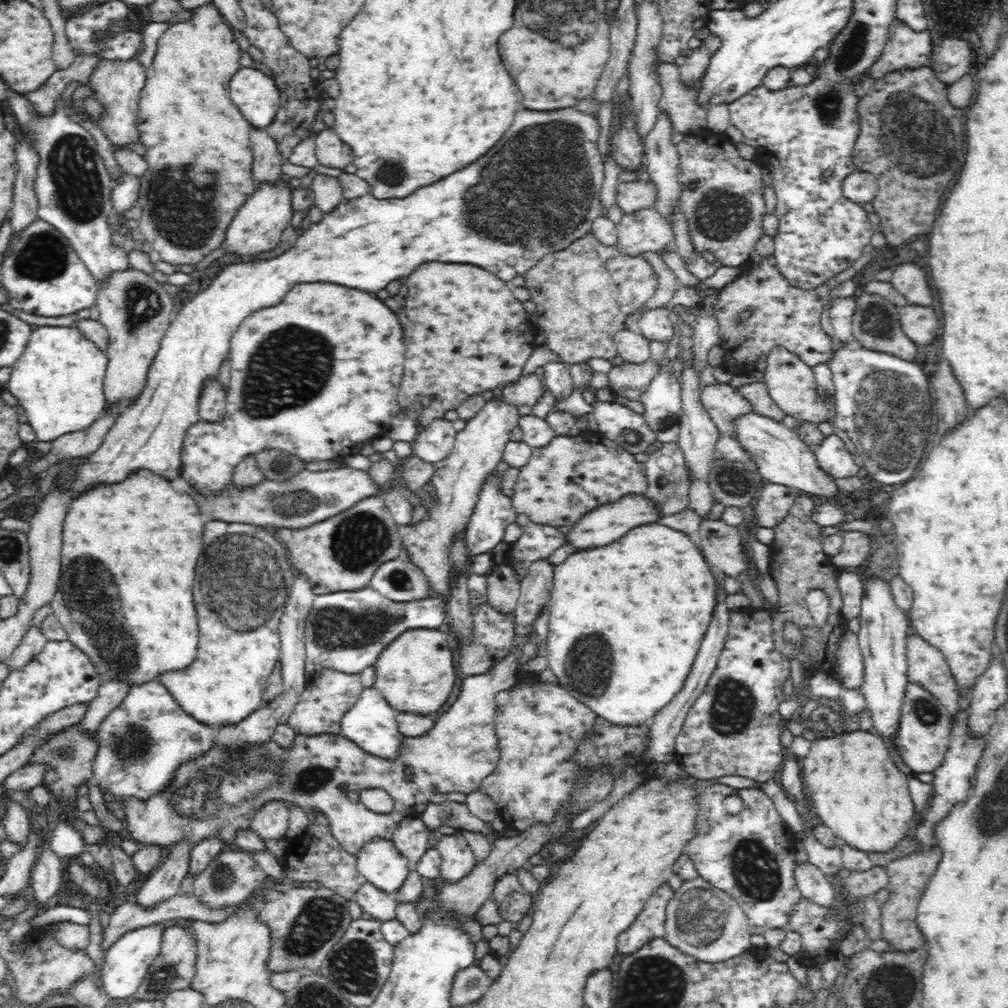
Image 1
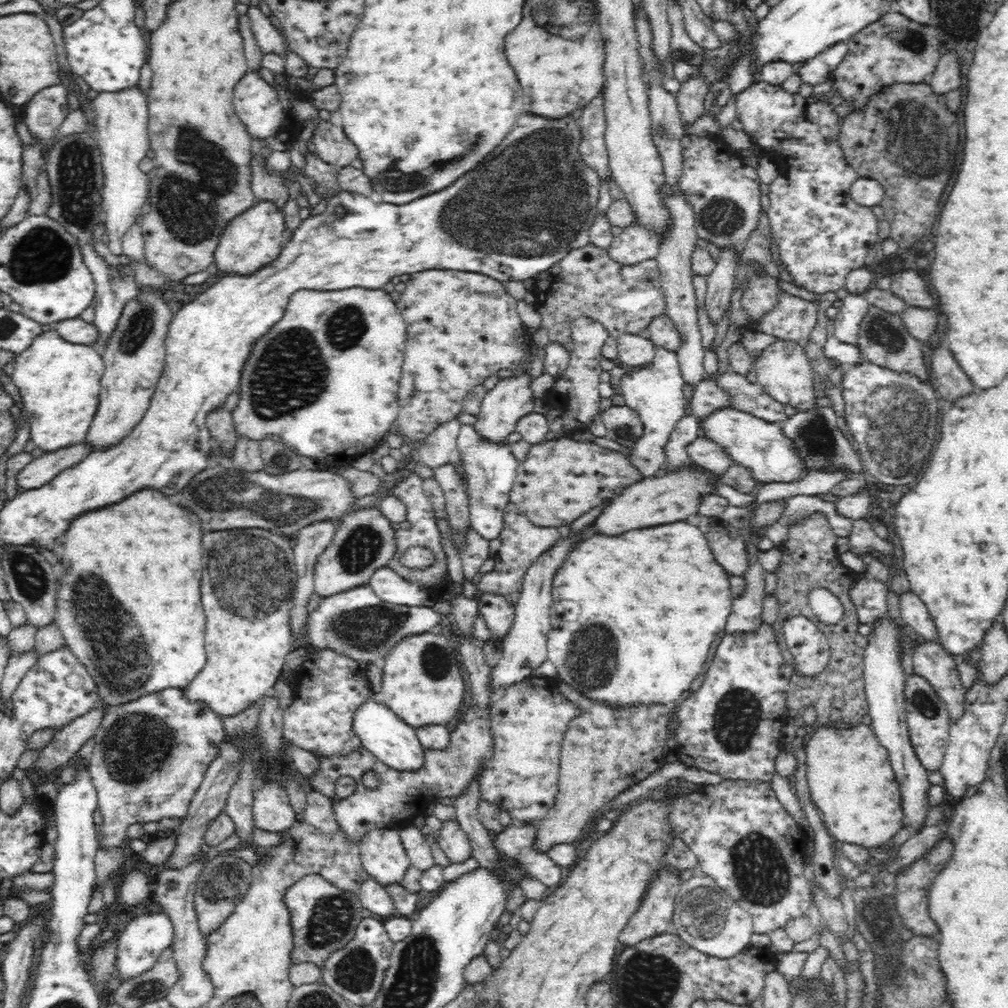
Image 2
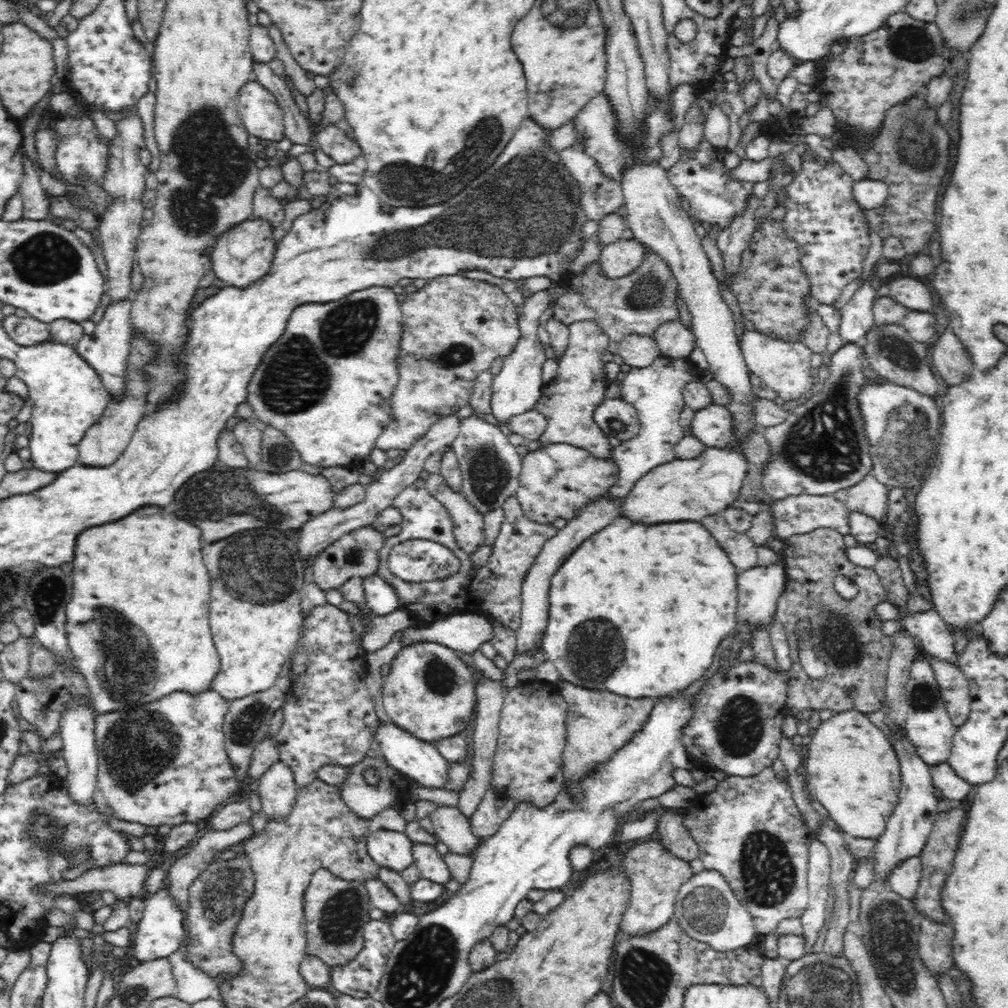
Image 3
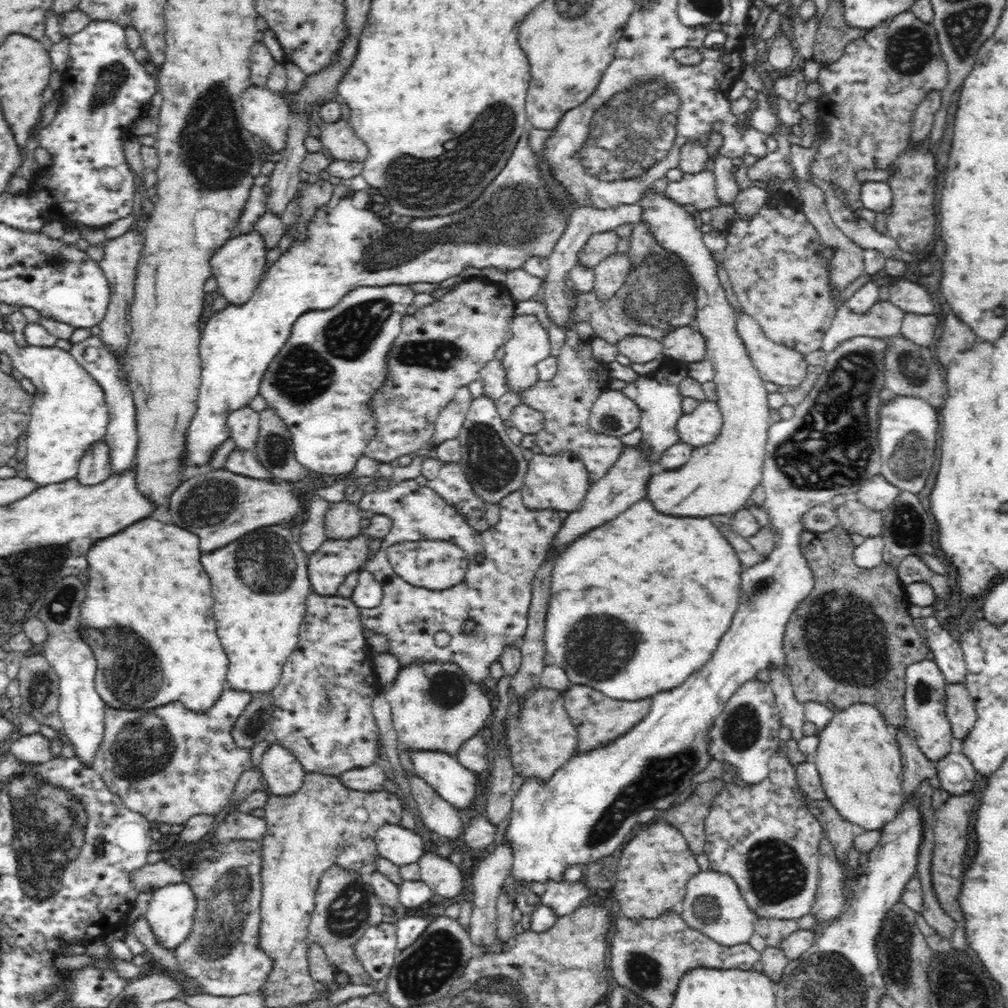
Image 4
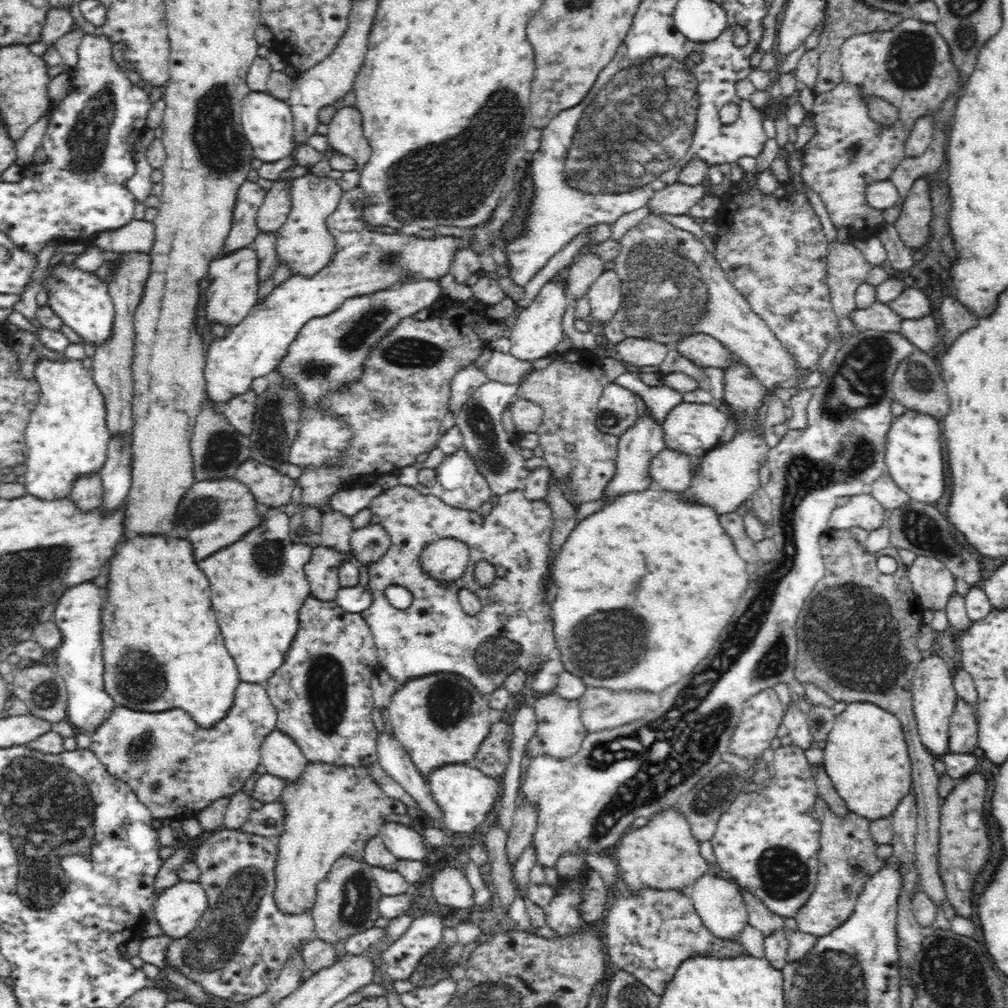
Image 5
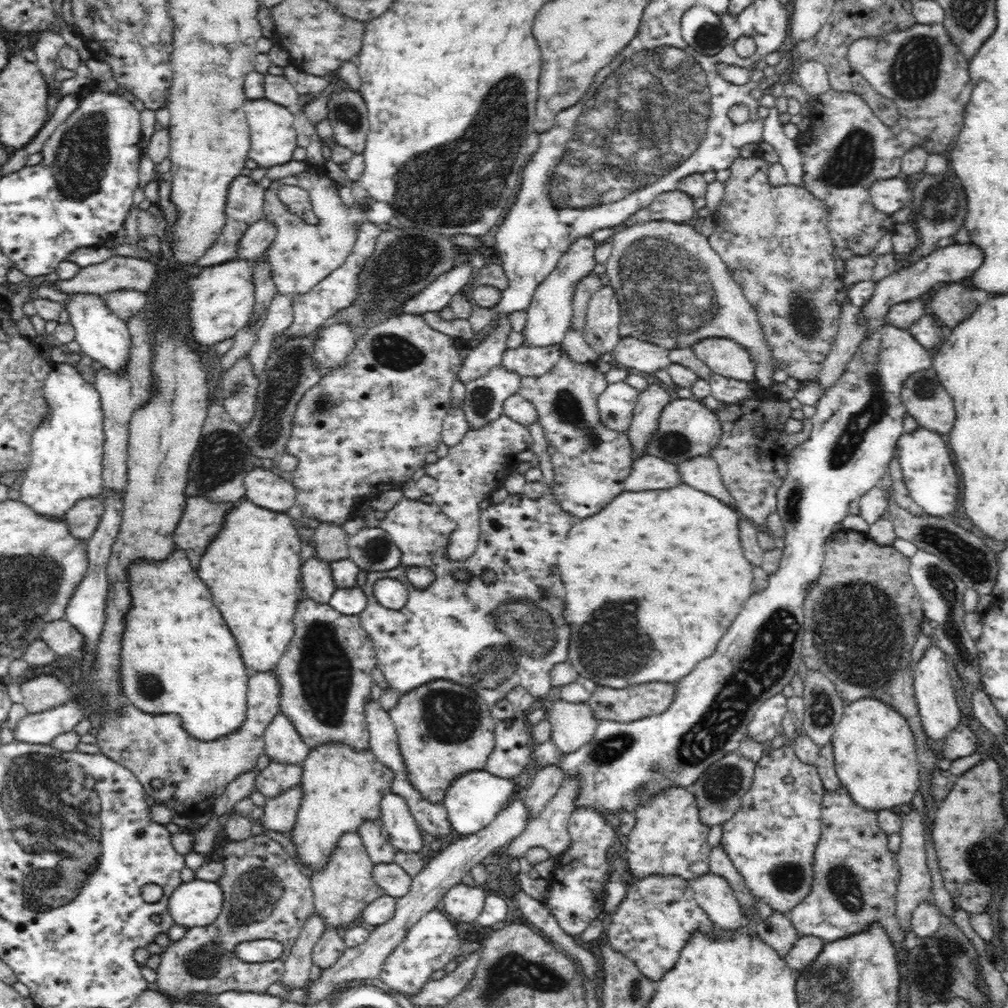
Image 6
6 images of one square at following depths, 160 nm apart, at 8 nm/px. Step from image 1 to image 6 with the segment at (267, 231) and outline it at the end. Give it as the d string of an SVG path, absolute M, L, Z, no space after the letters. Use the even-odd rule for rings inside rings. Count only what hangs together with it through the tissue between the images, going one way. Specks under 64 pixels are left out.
M233 259L217 265L204 267L197 276L185 277L189 299L190 338L203 346L212 346L245 327L253 316L255 284L253 283L253 263L244 259Z

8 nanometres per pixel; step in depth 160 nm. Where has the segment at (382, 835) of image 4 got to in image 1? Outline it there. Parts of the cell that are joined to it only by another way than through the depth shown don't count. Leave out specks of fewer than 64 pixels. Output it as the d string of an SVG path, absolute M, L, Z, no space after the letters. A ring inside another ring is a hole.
M374 838L358 852L357 867L376 888L394 894L408 878L411 865L392 840Z

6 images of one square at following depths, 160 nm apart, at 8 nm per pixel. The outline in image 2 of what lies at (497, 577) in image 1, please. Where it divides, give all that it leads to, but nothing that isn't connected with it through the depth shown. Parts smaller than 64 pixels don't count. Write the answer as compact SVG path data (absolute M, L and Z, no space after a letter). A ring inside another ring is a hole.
M483 594L478 603L478 612L484 618L493 639L502 640L515 620L515 605L504 596Z

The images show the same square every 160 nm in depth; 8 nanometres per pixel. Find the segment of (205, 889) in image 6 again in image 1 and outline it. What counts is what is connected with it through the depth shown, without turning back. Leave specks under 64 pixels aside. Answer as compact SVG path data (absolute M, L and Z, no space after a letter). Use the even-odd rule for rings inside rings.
M152 924L144 926L144 928L130 930L116 942L113 942L108 950L105 950L104 965L101 968L101 981L103 990L108 996L129 1000L129 997L138 990L148 974L150 964L154 962L160 952L162 933L165 928L158 924Z

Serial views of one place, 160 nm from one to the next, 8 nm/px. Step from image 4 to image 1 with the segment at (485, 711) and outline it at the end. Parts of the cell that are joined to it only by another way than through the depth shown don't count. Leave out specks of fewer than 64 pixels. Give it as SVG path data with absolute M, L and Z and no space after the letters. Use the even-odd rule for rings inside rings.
M418 628L394 639L373 664L376 682L373 688L393 709L436 717L444 708L456 682L457 659L451 636L445 632Z

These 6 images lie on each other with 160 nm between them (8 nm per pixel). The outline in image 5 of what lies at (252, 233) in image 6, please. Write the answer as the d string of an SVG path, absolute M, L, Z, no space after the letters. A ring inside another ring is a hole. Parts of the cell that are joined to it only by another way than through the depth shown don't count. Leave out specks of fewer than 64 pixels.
M278 178L266 193L264 203L258 210L256 222L260 234L276 234L285 224L291 210L289 180Z

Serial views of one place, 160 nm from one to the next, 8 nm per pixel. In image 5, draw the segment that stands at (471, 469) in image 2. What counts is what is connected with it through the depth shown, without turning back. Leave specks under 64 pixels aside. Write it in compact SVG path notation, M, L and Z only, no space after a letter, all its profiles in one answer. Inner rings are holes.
M488 380L468 398L455 418L455 425L464 437L463 448L473 458L478 472L486 479L493 494L499 497L522 489L529 475L518 439L503 427L503 412L516 400L517 390L518 384L502 384L497 380Z

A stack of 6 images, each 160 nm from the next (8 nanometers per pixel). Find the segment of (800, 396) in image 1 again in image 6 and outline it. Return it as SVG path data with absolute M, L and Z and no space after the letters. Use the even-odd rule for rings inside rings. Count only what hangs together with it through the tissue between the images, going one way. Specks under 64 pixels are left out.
M666 220L644 221L621 228L611 238L612 250L606 266L606 280L617 293L621 305L619 335L634 337L657 346L671 349L691 348L699 340L728 338L741 344L755 364L755 380L758 387L770 389L776 370L771 349L758 320L755 308L745 297L741 285L733 279L733 273L722 262L721 256L711 247L708 238L694 227Z

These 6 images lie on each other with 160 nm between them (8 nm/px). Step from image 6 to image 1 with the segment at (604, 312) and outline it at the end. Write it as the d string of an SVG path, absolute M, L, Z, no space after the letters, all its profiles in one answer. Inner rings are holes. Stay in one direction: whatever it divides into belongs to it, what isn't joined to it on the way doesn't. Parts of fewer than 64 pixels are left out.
M653 208L624 215L617 224L616 248L632 258L643 252L658 252L673 242L673 226Z

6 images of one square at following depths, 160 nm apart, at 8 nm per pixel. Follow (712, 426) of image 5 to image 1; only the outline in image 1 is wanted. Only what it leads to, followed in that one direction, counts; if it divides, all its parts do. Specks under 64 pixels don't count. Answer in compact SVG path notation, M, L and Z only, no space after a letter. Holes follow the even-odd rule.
M754 412L738 416L734 418L733 436L750 454L750 460L756 463L756 470L766 483L783 484L818 498L838 496L838 486L832 476L818 466L813 449L802 442L796 429L786 427L782 421Z

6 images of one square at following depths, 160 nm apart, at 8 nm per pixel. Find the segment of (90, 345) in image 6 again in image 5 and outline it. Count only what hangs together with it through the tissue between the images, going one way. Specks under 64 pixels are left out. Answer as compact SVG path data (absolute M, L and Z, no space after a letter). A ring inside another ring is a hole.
M57 263L42 285L48 288L47 306L62 319L63 324L79 334L83 342L92 343L96 348L106 344L113 331L115 308L105 281L96 273L78 269L72 263Z

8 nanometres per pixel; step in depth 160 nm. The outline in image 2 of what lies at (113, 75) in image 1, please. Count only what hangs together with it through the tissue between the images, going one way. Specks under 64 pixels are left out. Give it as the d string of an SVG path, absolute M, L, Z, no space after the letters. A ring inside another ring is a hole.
M137 86L122 92L102 92L92 99L95 111L96 140L102 155L104 186L102 187L102 209L105 218L103 239L112 254L123 254L121 238L133 224L138 224L142 206L149 198L150 178L140 167L140 162L150 150L148 133L147 95Z

